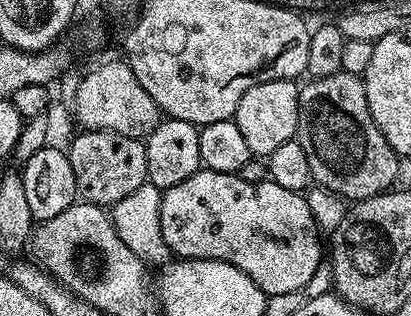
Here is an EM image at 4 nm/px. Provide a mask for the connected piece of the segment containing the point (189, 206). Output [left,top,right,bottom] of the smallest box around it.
[161,170,325,298]

